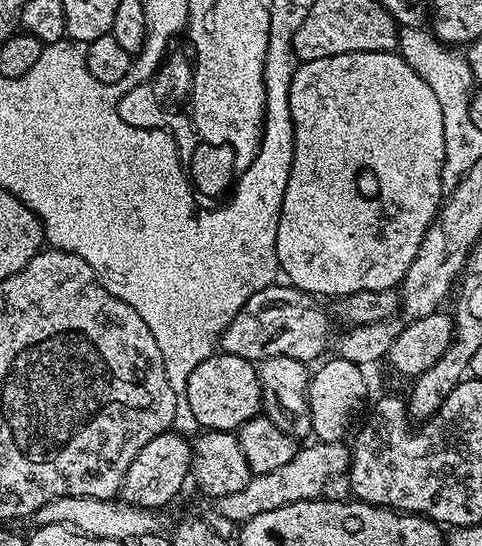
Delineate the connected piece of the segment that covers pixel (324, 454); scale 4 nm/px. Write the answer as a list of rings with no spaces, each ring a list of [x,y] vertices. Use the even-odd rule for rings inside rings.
[[[322,441],[298,448],[291,463],[279,467],[275,471],[267,471],[253,475],[241,491],[227,494],[220,498],[221,513],[229,521],[244,523],[255,519],[255,515],[263,515],[263,511],[275,511],[275,507],[287,507],[287,503],[300,501],[316,501],[322,496],[331,479],[348,474],[349,455],[348,444],[340,441]]]

